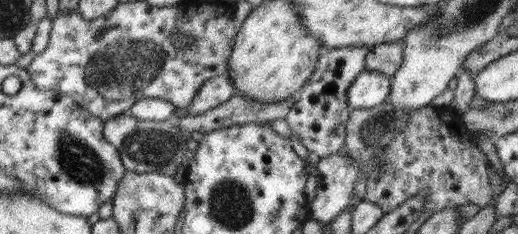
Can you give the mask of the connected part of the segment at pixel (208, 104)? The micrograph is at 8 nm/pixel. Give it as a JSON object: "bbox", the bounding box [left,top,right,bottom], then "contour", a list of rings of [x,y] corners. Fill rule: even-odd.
{"bbox":[187,72,236,115],"contour":[[[228,72],[210,78],[198,89],[197,95],[187,106],[188,112],[190,115],[202,114],[202,112],[216,108],[219,104],[226,102],[236,92]]]}

